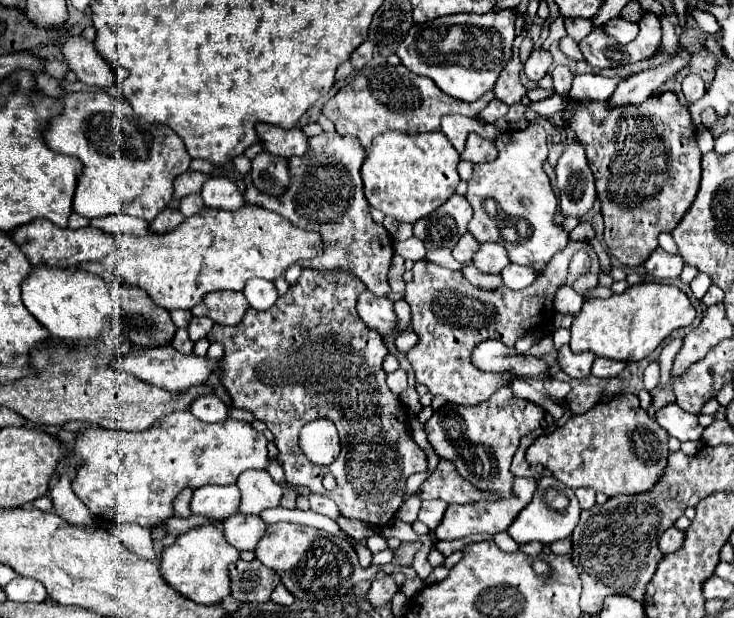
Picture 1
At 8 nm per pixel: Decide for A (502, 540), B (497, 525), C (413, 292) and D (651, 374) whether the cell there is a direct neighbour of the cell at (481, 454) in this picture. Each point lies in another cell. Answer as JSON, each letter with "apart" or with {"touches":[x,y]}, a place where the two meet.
{"A":"apart","B":{"touches":[512,490]},"C":{"touches":[483,400]},"D":"apart"}

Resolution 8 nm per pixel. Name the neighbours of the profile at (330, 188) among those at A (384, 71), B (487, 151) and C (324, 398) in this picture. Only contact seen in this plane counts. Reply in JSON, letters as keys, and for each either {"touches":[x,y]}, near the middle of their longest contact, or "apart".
{"A":{"touches":[353,137]},"B":"apart","C":{"touches":[338,271]}}

